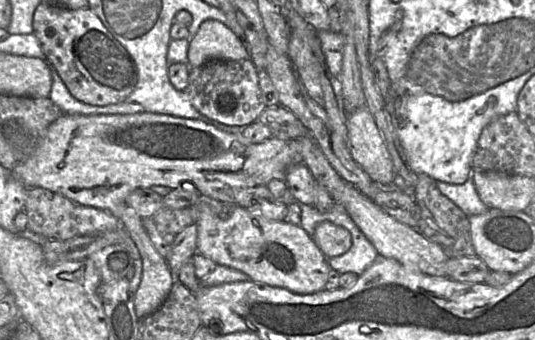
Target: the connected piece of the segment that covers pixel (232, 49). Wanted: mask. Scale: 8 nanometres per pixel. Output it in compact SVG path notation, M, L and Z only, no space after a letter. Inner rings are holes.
M205 20L190 41L187 64L196 68L211 59L244 60L248 53L240 38L225 24Z

